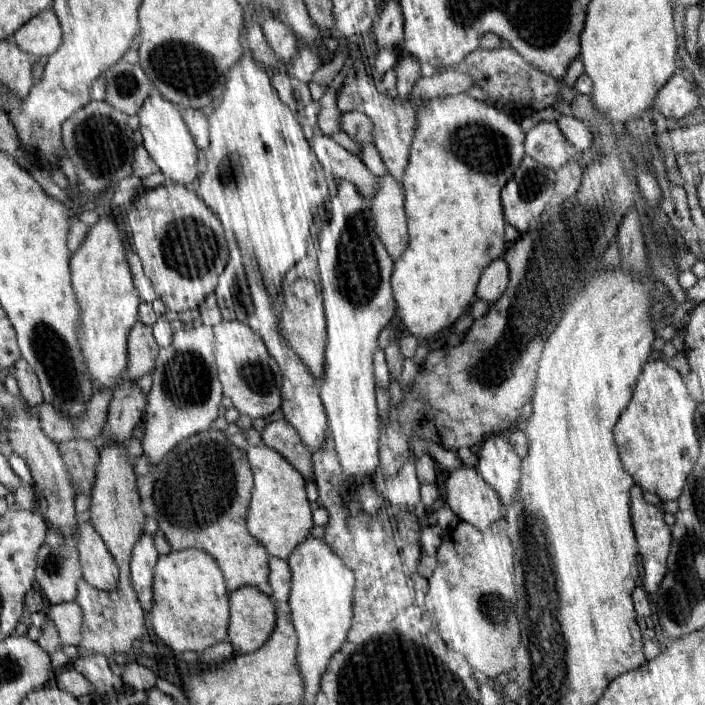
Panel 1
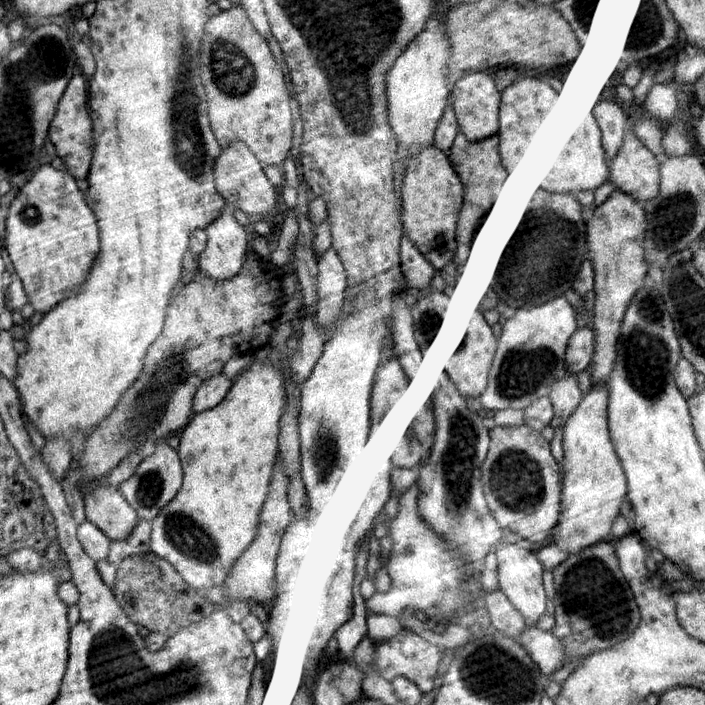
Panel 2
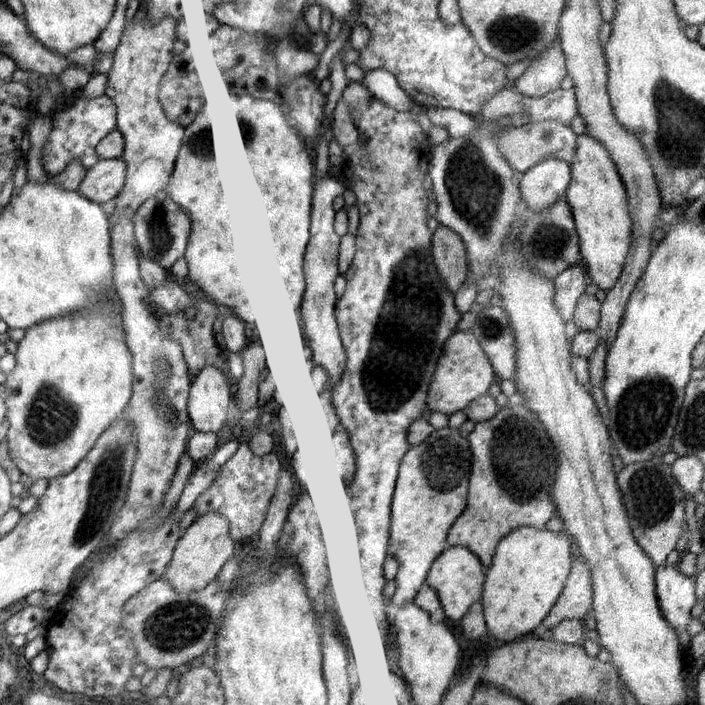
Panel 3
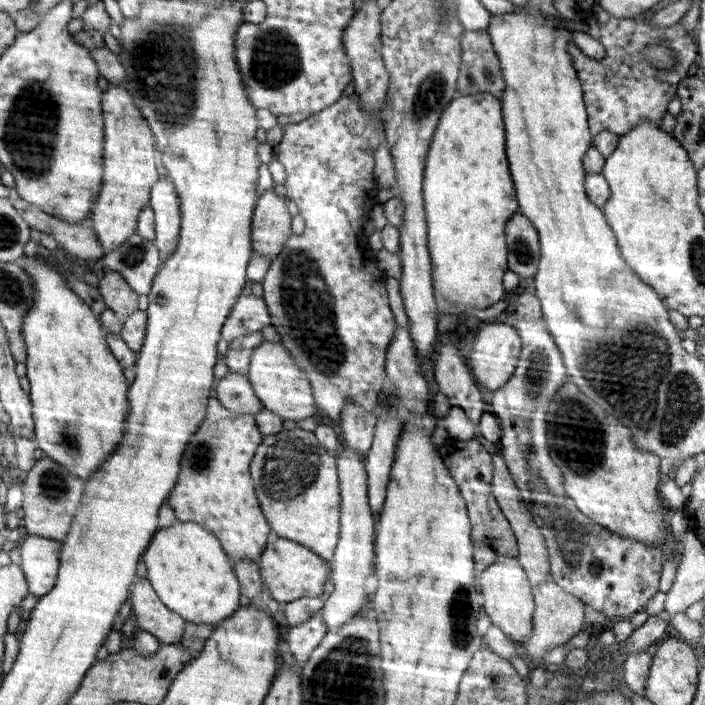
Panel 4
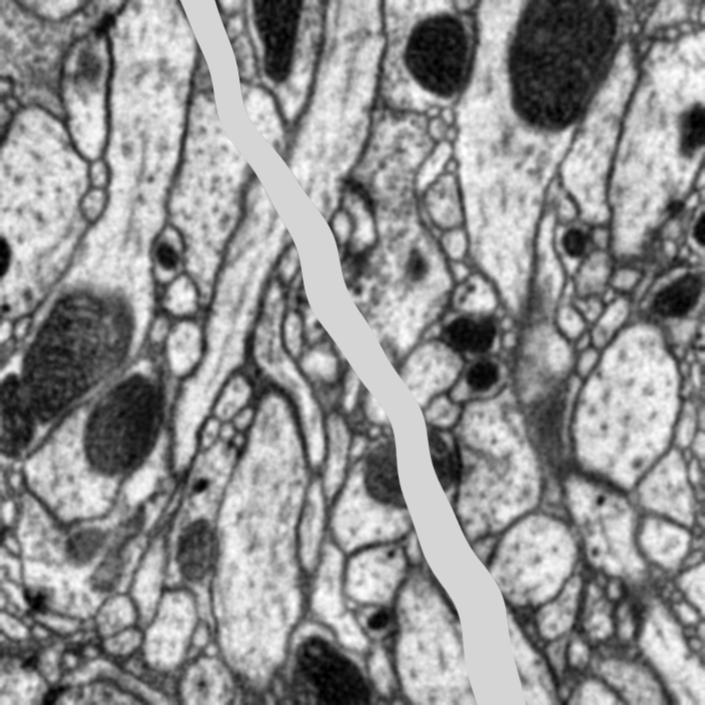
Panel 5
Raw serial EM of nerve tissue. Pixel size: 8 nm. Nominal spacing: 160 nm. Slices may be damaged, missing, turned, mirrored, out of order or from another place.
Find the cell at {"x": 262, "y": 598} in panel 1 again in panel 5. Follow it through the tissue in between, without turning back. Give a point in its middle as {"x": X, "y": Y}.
{"x": 372, "y": 576}

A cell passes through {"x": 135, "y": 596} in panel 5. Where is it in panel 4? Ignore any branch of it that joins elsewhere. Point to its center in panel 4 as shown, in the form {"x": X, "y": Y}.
{"x": 533, "y": 554}

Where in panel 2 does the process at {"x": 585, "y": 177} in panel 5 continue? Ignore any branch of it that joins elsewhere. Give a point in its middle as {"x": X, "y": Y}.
{"x": 593, "y": 483}

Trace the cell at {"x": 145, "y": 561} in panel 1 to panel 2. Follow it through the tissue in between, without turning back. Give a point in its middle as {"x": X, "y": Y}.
{"x": 612, "y": 120}

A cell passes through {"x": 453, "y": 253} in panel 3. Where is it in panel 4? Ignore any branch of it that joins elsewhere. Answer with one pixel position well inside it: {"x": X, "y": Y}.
{"x": 272, "y": 221}

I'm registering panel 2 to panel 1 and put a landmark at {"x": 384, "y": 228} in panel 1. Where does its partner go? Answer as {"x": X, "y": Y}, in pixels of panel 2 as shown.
{"x": 294, "y": 467}

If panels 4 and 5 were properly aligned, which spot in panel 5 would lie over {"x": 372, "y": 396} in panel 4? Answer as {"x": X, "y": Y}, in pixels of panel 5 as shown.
{"x": 318, "y": 402}

